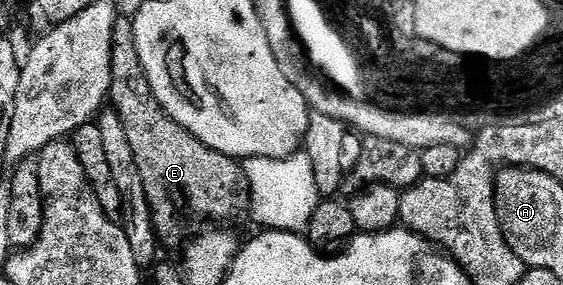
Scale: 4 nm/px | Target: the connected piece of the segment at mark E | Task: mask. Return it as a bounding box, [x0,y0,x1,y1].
[108,18,250,245]

